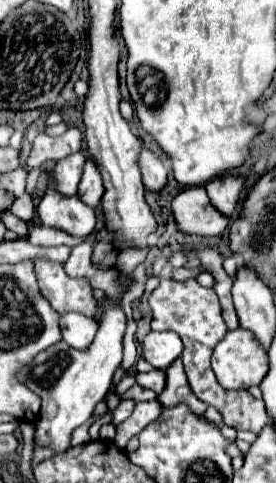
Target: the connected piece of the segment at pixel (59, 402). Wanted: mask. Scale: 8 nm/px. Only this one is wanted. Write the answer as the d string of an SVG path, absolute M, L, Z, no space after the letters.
M107 299L99 331L87 351L71 349L65 341L61 341L41 351L31 365L23 365L23 369L19 369L19 381L43 399L39 421L35 423L35 445L51 447L55 453L63 453L71 447L71 433L93 415L95 405L107 395L113 373L121 363L123 335L127 327L125 321L127 317L121 305Z

